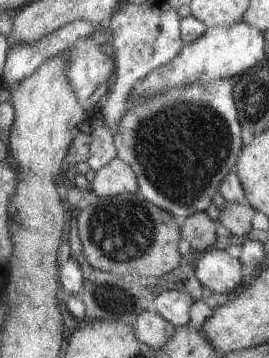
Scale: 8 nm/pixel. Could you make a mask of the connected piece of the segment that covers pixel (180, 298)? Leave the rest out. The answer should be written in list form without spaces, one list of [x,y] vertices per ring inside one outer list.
[[[176,289],[161,292],[147,306],[147,310],[159,314],[176,328],[187,325],[190,321],[190,306],[195,300],[191,294]]]

